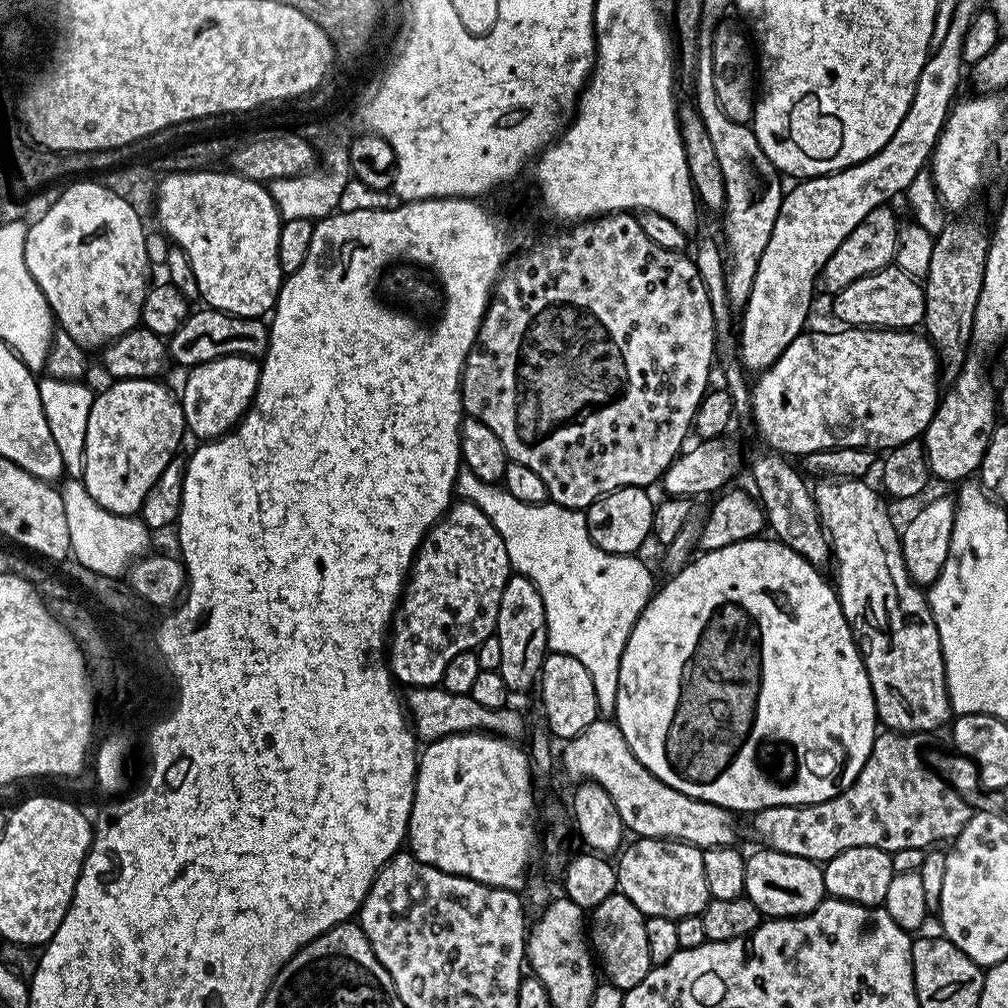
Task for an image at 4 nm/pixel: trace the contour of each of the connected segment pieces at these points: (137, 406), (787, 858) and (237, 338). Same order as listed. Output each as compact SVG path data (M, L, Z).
M145 378L142 380L117 380L109 383L109 388L105 392L96 392L92 405L90 406L90 422L86 422L86 446L84 447L84 470L82 479L86 490L90 494L90 498L94 498L94 502L98 502L98 506L102 506L106 510L110 510L119 516L136 516L140 508L144 505L146 494L150 494L150 490L154 486L154 482L158 482L158 478L162 474L162 470L166 470L166 466L172 460L177 459L176 451L180 448L180 443L186 437L186 425L184 423L184 407L180 404L179 399L161 381L156 378Z
M771 846L746 859L746 886L744 895L768 918L795 918L815 910L826 898L824 870L815 860L782 854Z
M207 306L201 309L201 312L193 311L189 314L167 341L168 355L173 361L177 360L183 366L195 366L223 356L263 357L268 349L269 330L269 325L263 319L232 316Z

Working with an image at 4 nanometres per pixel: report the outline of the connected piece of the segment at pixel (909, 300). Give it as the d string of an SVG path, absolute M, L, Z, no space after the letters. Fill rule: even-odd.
M889 266L858 278L839 289L832 312L844 326L912 330L924 323L924 286L917 277Z

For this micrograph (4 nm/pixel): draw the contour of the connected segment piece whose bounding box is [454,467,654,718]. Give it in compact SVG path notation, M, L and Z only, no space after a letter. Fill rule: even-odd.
M461 467L456 474L454 492L461 501L478 506L482 514L490 518L494 530L498 530L498 534L506 542L509 565L519 575L534 582L538 594L542 594L549 649L570 654L570 658L578 658L578 662L586 666L586 671L594 681L599 715L604 718L615 717L618 702L618 666L622 662L622 650L626 650L628 636L632 633L637 618L654 595L651 570L636 557L639 555L607 552L598 547L588 533L587 515L579 508L567 508L551 502L518 502L518 498L514 498L514 494L507 492L499 483L486 482L478 478L474 470L466 467Z

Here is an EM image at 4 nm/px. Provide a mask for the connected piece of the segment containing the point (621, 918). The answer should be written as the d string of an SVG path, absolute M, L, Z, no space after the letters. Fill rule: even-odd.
M618 890L612 892L606 902L591 909L586 931L603 979L625 993L638 986L638 982L642 982L654 967L650 958L650 942L646 938L646 918L642 910L638 910L638 906Z

